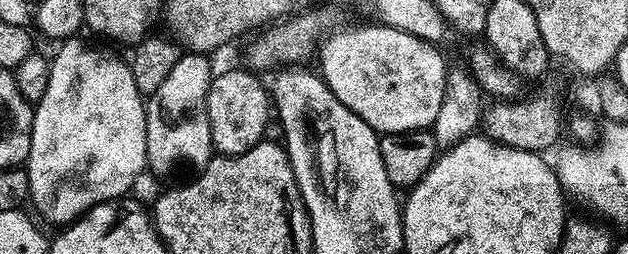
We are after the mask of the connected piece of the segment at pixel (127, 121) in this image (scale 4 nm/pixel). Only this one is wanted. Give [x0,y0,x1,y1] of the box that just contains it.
[27,37,146,225]

